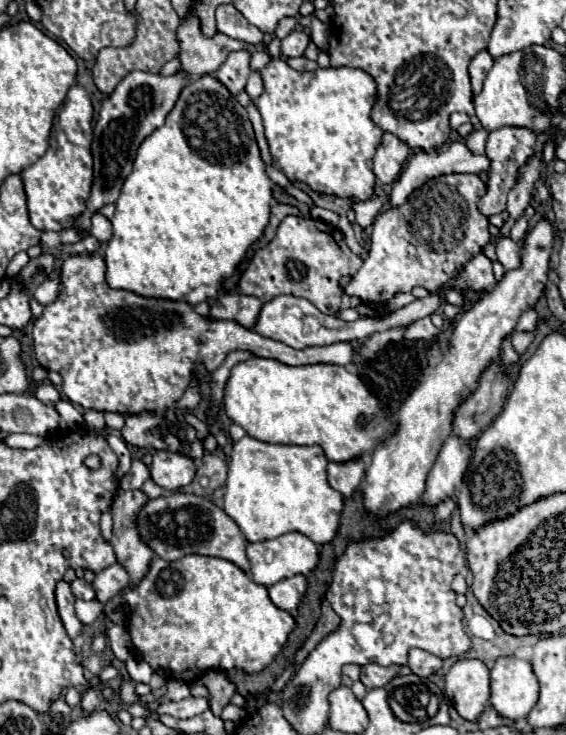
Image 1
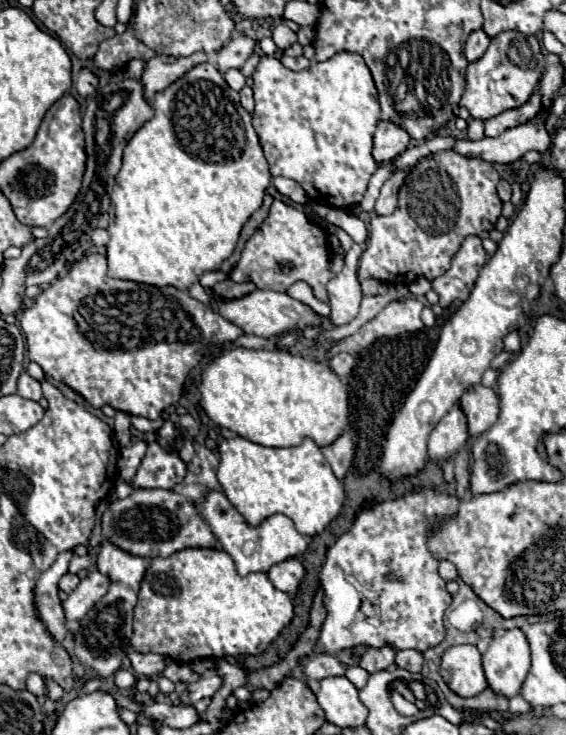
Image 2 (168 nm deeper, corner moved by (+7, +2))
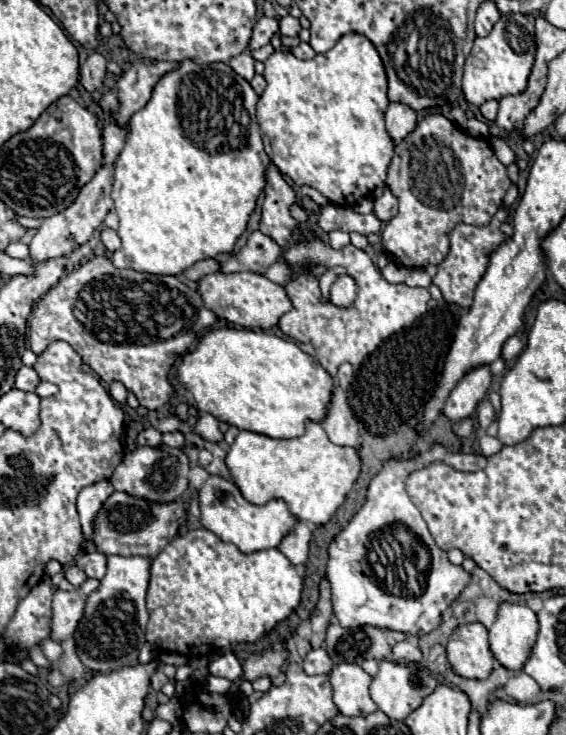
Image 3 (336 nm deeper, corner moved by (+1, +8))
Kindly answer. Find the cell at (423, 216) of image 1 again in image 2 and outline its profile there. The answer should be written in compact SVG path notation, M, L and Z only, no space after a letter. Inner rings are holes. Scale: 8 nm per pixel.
M440 150L420 158L410 168L400 188L396 212L370 220L366 250L358 266L358 280L376 278L386 284L410 284L418 276L434 280L444 274L452 254L466 236L494 230L502 208L502 200L496 194L498 180L500 176L492 162L468 158L454 150Z

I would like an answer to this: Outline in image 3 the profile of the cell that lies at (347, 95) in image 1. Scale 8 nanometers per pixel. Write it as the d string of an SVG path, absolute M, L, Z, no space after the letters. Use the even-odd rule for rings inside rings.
M346 34L340 42L312 60L298 60L290 52L278 50L264 62L266 90L258 100L256 112L264 150L278 166L282 176L288 176L296 186L312 186L322 192L332 204L354 206L360 198L386 184L386 172L394 156L394 142L384 128L386 72L372 42L362 34Z

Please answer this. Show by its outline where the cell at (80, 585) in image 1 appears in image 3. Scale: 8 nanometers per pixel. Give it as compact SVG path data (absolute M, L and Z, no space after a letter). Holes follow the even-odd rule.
M68 564L64 576L66 576L66 580L68 580L72 586L80 586L80 584L88 578L88 576L86 576L86 574L76 566L76 564Z

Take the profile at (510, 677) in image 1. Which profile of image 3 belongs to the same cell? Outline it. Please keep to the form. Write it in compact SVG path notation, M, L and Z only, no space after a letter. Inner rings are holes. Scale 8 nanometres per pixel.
M502 604L490 628L490 650L508 670L520 672L538 634L536 614L526 604Z

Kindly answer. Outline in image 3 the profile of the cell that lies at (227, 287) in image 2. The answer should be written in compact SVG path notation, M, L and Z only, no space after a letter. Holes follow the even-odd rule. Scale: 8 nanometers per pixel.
M252 232L246 246L234 254L226 264L222 264L224 274L234 274L234 272L254 272L254 274L264 274L270 264L278 262L282 254L282 248L262 232Z

